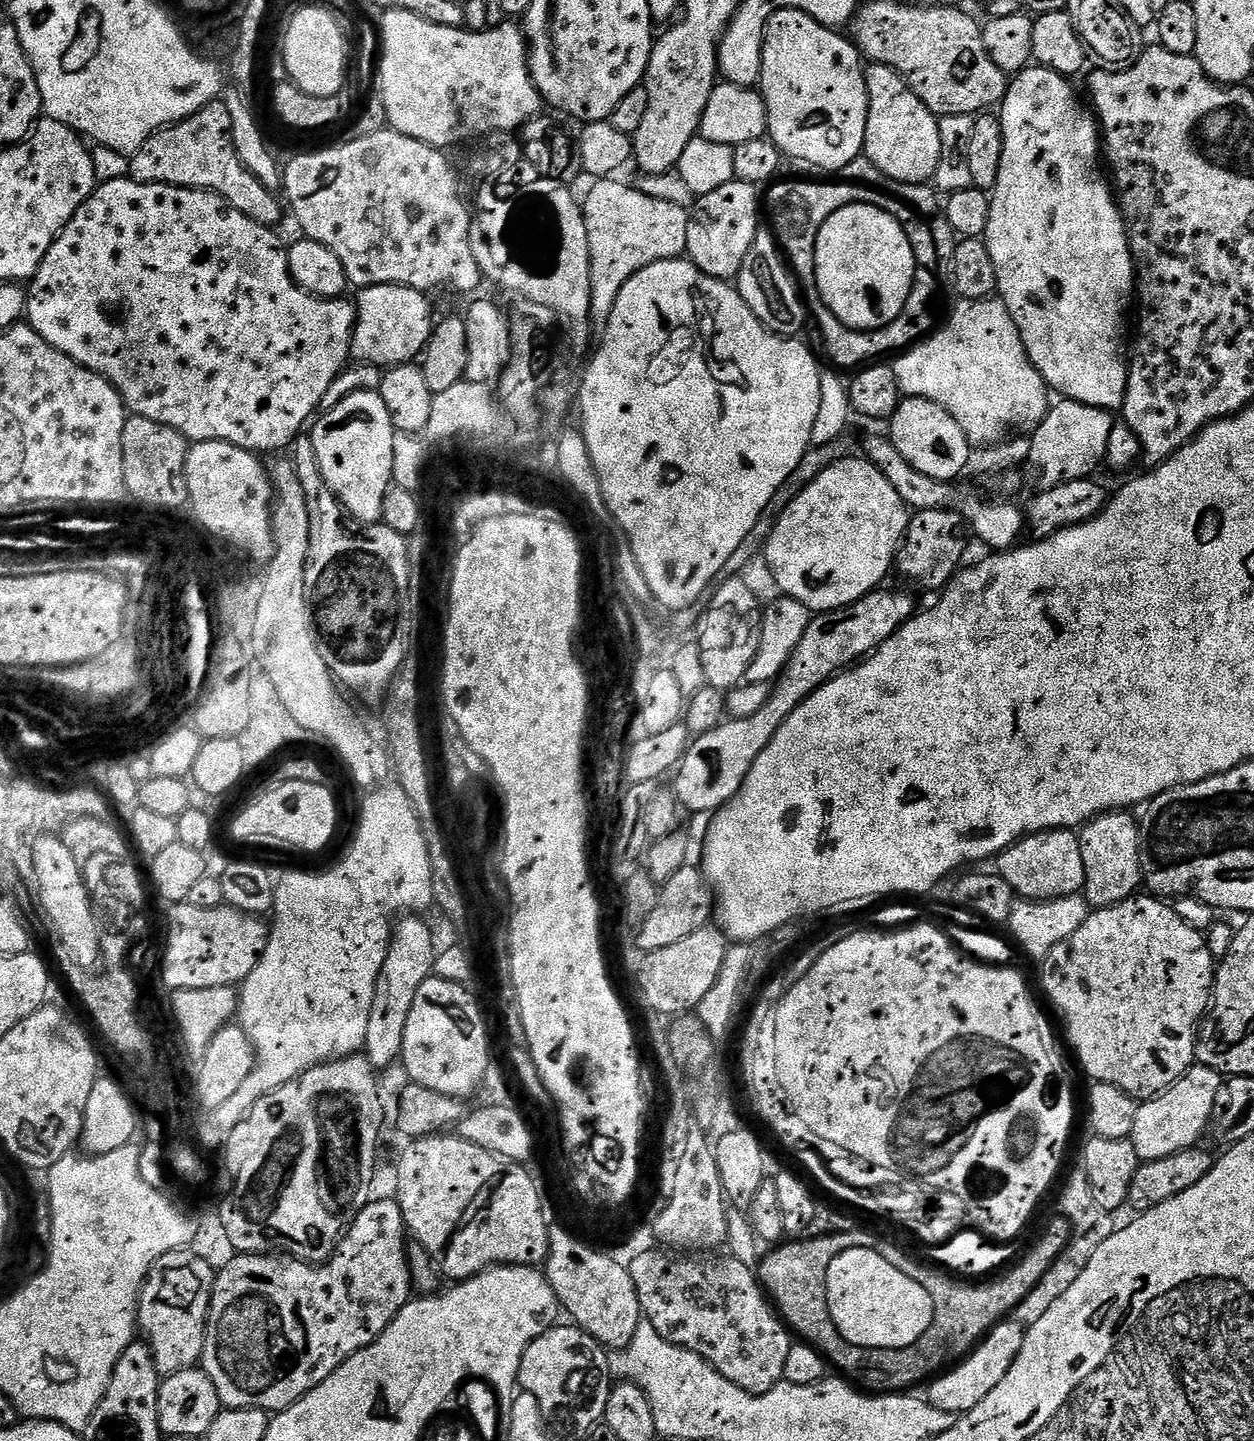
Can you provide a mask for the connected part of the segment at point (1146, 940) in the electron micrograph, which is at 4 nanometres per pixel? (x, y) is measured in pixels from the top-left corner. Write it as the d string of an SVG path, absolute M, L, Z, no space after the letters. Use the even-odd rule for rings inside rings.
M1137 894L1109 908L1095 909L1074 935L1066 938L1066 942L1058 942L1058 946L1050 950L1050 954L1044 957L1039 968L1040 980L1044 983L1044 992L1052 999L1053 1006L1064 1015L1064 1020L1068 1023L1068 1040L1072 1043L1072 1048L1076 1051L1076 1056L1080 1059L1085 1074L1089 1076L1089 1081L1118 1086L1118 1090L1143 1102L1165 1092L1174 1082L1178 1082L1178 1078L1187 1074L1193 1064L1197 1063L1198 1031L1196 1032L1196 1027L1199 1026L1200 1019L1203 1016L1205 1019L1209 1011L1217 965L1208 949L1205 933L1194 930L1194 926L1182 922L1182 918L1178 918L1176 909L1171 903L1152 894Z

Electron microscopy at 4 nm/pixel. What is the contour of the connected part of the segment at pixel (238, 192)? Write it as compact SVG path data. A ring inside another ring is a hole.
M217 98L185 120L155 132L127 164L127 175L140 184L198 188L222 197L227 204L242 210L242 214L259 224L276 226L280 220L281 197L273 189L262 186L238 158L232 141L232 119L223 99Z

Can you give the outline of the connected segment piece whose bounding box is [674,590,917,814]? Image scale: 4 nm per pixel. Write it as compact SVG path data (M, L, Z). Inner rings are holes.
M884 591L869 592L858 602L813 618L790 662L775 681L766 706L745 720L725 719L723 724L695 737L689 743L674 772L674 795L681 809L715 814L725 804L729 804L738 790L742 790L742 784L746 782L754 762L758 762L762 750L770 746L770 738L782 730L783 720L814 690L818 690L833 676L871 656L882 646L882 642L889 640L905 622L912 619L917 608L911 594Z

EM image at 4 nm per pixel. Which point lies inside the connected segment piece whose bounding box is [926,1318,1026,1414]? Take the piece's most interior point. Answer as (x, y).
(960, 1388)

